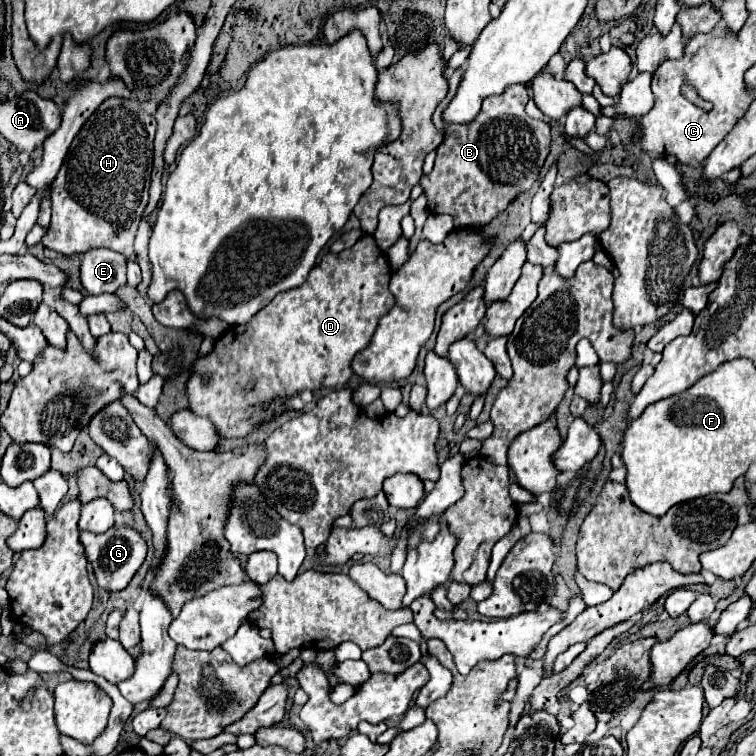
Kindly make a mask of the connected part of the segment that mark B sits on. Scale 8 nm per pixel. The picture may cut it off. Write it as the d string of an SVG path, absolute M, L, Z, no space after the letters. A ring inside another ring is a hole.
M514 84L500 96L486 98L480 114L476 116L476 120L472 120L472 124L444 124L444 142L438 146L436 164L428 176L424 174L420 178L420 186L428 198L428 210L431 213L450 214L456 228L482 228L498 212L506 210L506 206L520 192L530 190L550 152L550 126L526 114L524 106L528 100L528 88L522 84Z

